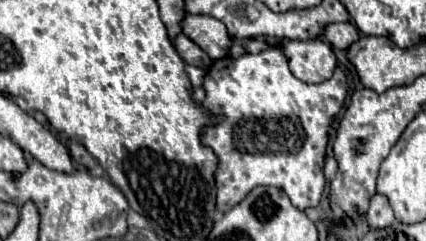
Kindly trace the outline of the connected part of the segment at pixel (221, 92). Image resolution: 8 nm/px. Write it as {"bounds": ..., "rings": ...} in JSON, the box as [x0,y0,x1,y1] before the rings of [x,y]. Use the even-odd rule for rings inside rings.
{"bounds":[200,44,348,212],"rings":[[[272,44],[260,54],[212,62],[202,86],[206,90],[202,108],[212,122],[202,128],[200,142],[212,148],[218,158],[214,172],[218,188],[216,210],[228,212],[256,186],[282,188],[300,210],[318,206],[326,186],[322,166],[328,128],[348,92],[344,72],[336,68],[330,80],[304,84],[290,72],[282,46]],[[216,118],[222,120],[216,122]]]}

